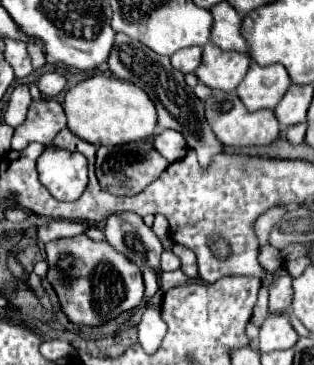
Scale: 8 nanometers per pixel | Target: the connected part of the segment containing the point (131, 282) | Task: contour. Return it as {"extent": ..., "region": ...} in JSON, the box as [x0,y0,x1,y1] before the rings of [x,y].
{"extent":[45,233,145,325],"region":[[[83,233],[69,239],[49,241],[45,245],[45,255],[49,263],[47,281],[57,291],[61,307],[73,323],[99,325],[123,311],[135,309],[143,301],[145,287],[141,269],[115,251],[107,241],[93,241]]]}

